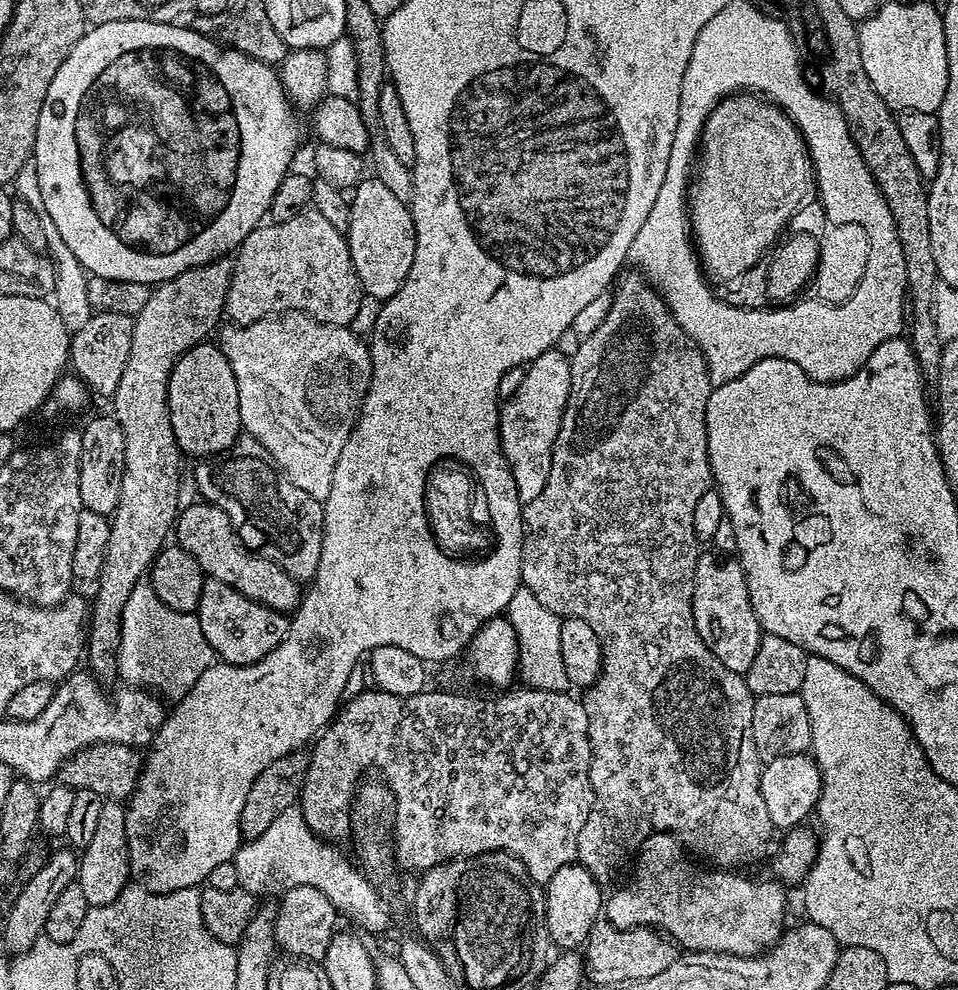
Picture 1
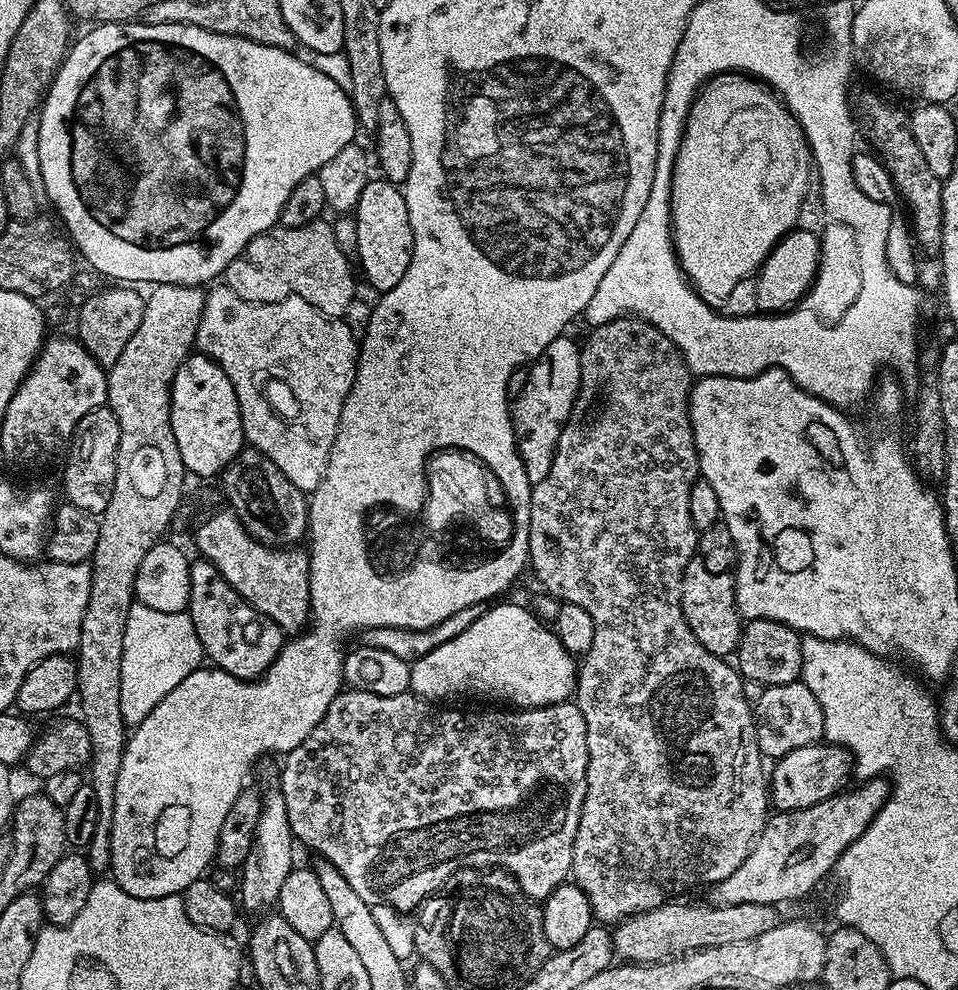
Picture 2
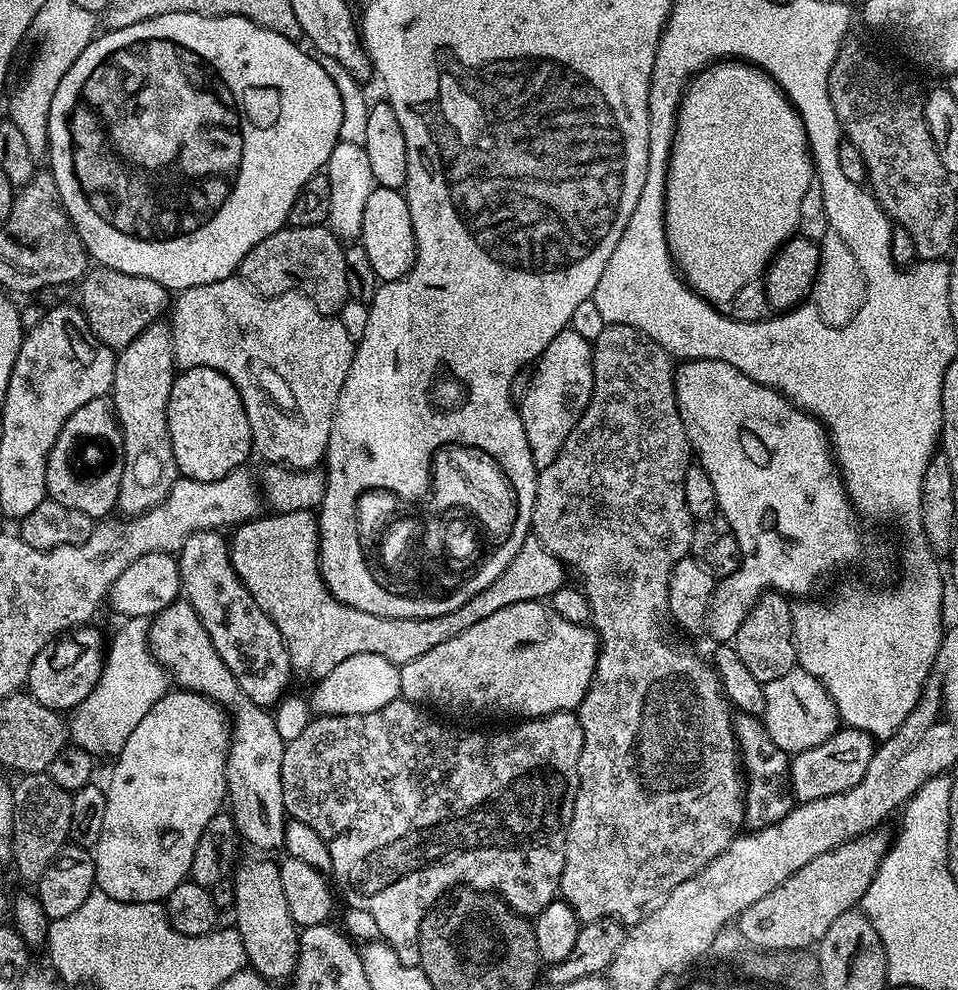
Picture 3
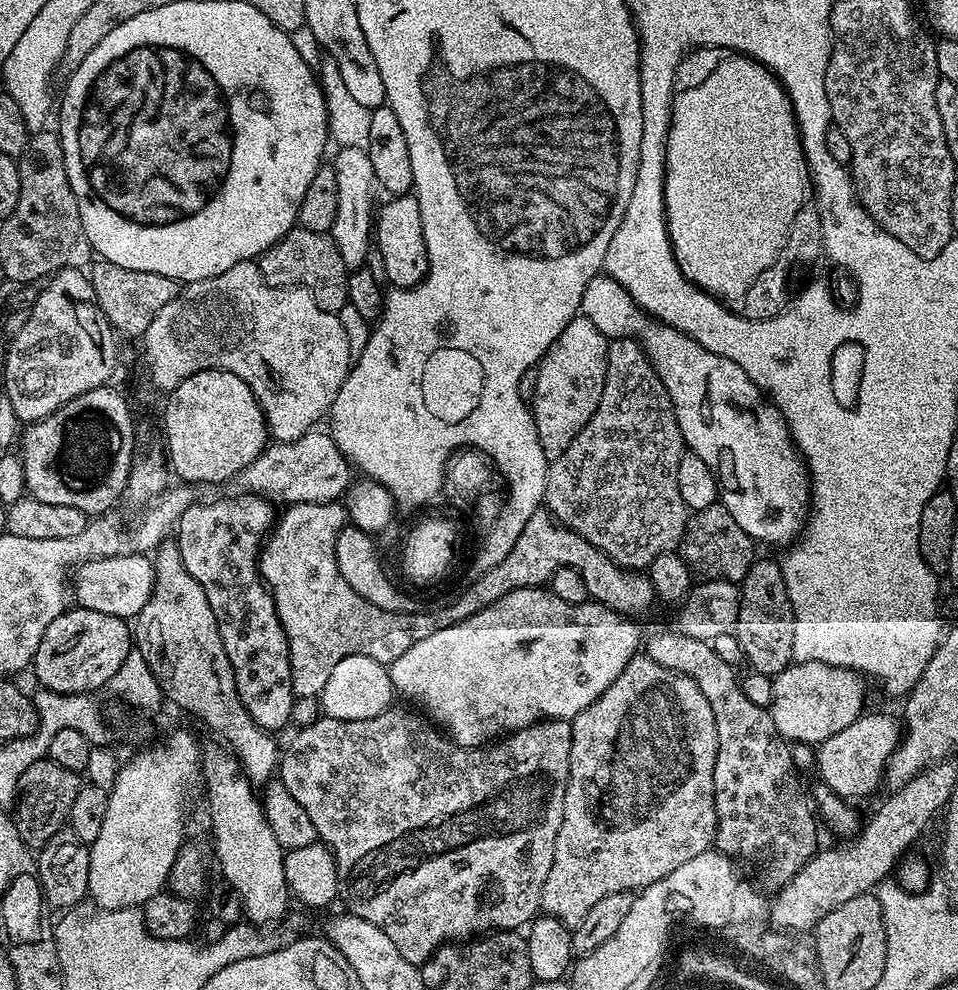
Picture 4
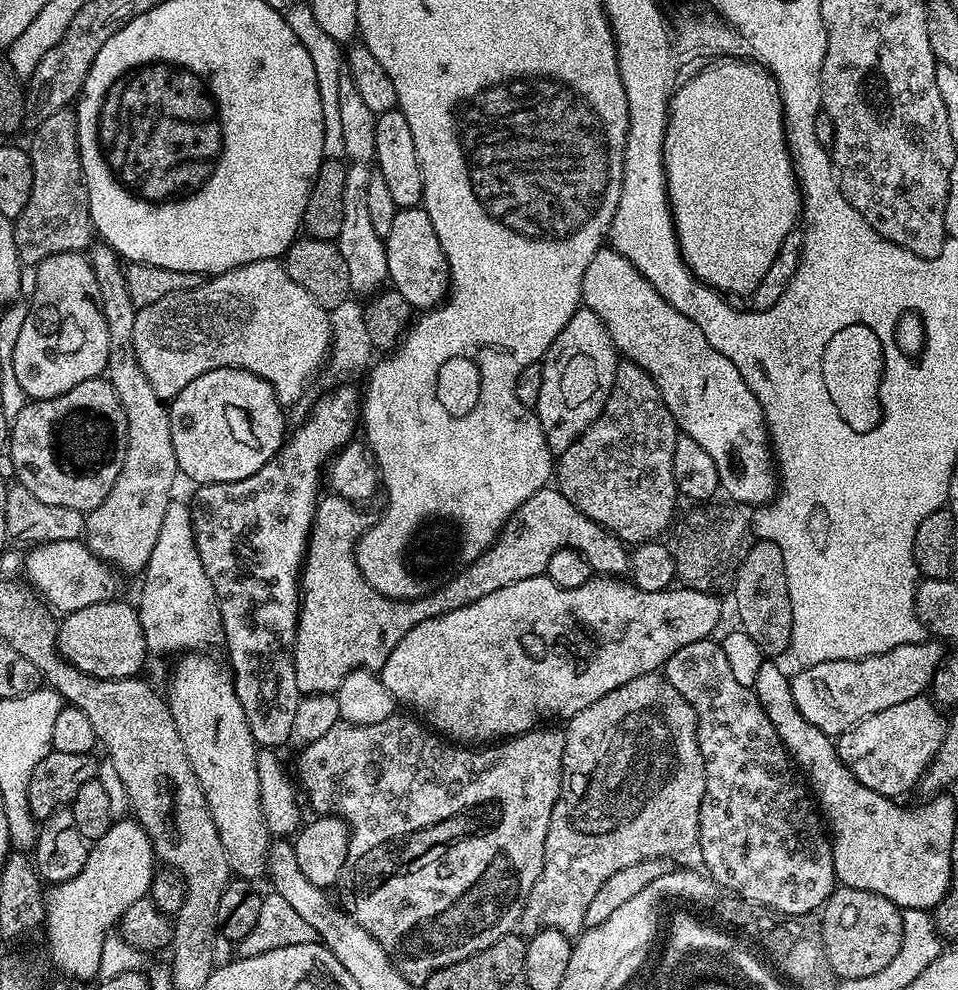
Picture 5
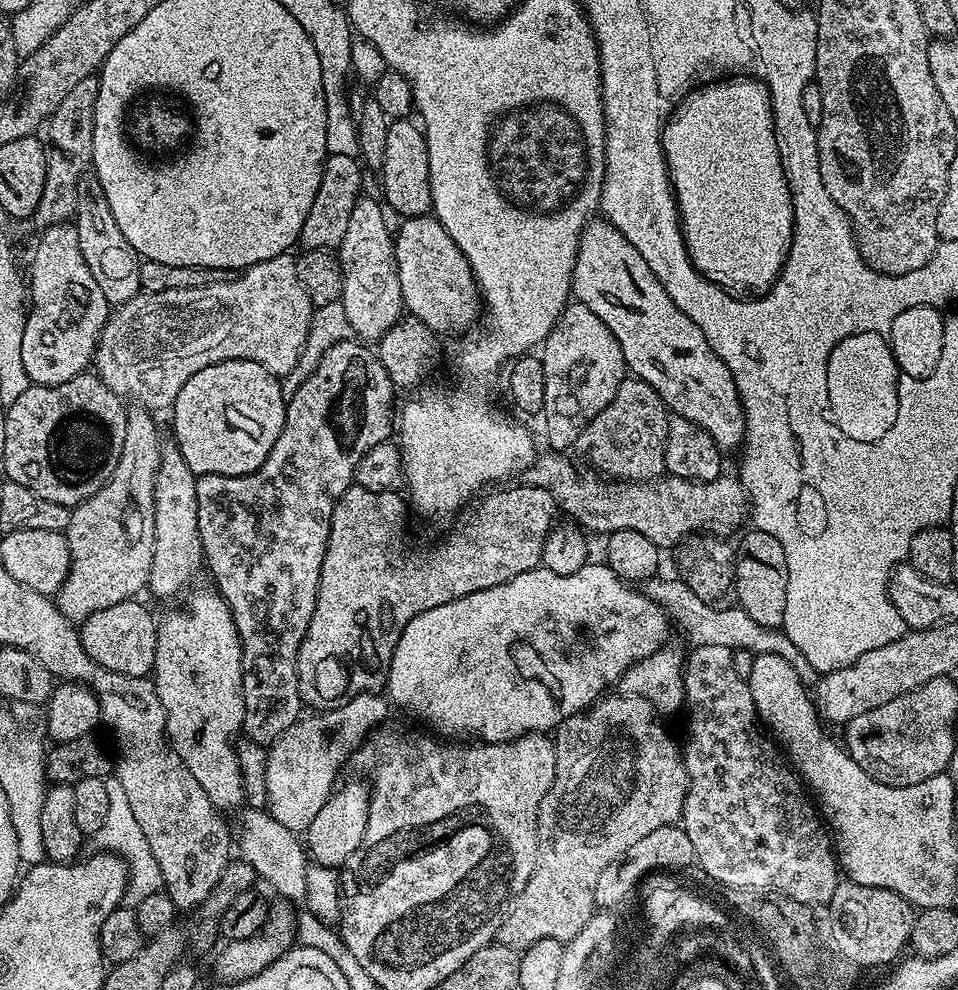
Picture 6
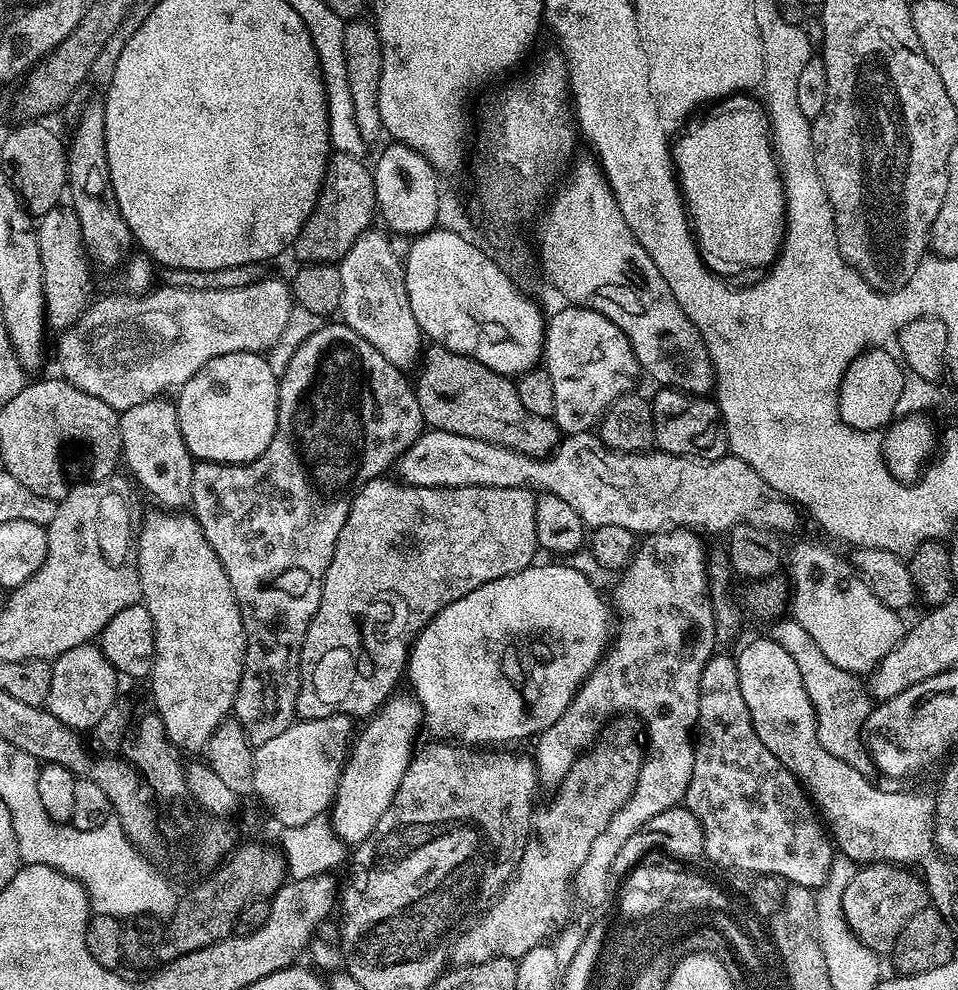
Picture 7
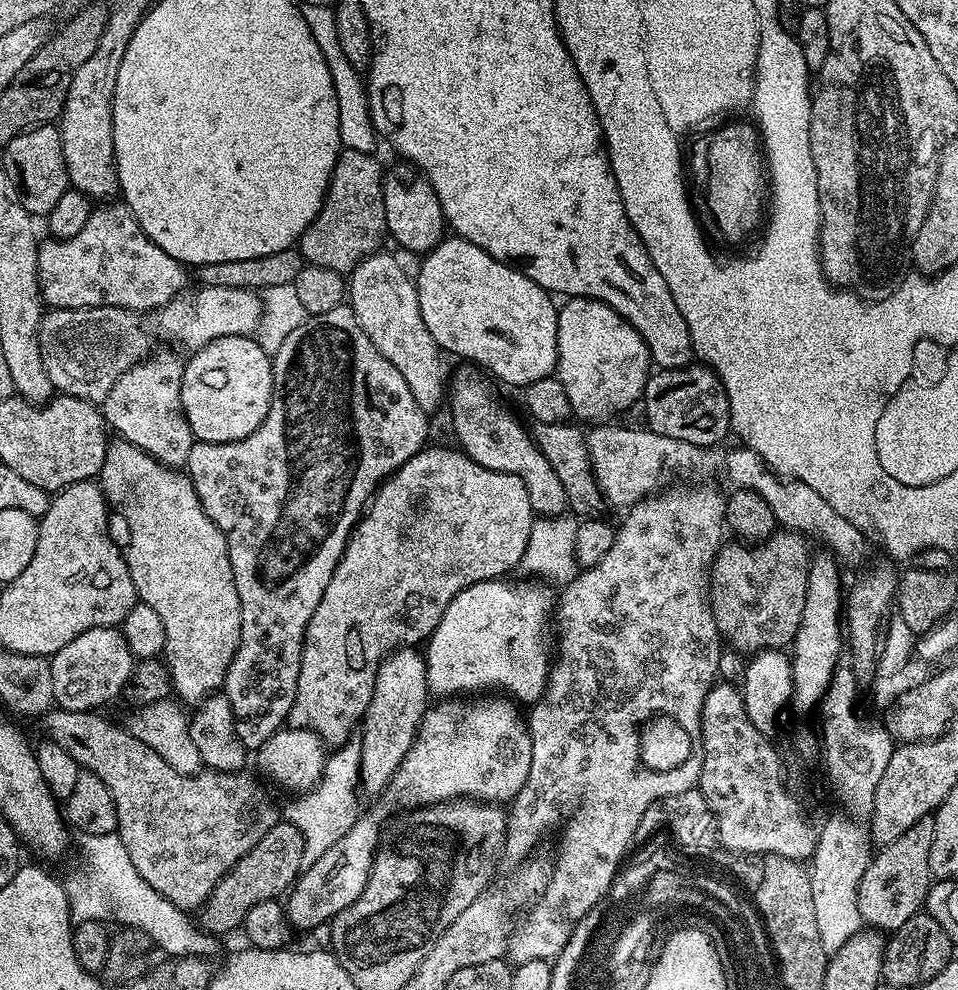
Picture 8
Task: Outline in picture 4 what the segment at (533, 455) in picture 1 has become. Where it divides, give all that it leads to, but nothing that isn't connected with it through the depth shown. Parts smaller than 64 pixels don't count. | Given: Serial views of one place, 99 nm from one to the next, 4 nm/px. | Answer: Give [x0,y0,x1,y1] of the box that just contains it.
[530,314,608,462]

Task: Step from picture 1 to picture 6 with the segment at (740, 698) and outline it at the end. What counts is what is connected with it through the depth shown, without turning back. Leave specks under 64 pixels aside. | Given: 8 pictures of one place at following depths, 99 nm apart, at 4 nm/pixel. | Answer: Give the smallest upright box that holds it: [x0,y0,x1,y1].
[498,378,688,950]

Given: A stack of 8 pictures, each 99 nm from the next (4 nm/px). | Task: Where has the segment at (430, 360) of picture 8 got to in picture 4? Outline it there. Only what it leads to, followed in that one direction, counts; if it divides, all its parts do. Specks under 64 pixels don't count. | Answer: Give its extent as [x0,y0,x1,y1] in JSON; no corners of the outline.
[331,148,376,270]

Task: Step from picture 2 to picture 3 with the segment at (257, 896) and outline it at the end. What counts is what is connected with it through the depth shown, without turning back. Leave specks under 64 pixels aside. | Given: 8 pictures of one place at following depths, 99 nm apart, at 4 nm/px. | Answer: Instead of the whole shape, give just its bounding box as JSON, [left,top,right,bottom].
[148,598,286,854]

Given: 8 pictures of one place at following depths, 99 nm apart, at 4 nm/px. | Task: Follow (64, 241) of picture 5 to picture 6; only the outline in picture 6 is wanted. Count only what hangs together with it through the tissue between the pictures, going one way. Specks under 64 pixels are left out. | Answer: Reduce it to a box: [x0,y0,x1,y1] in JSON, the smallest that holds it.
[30,74,99,230]

